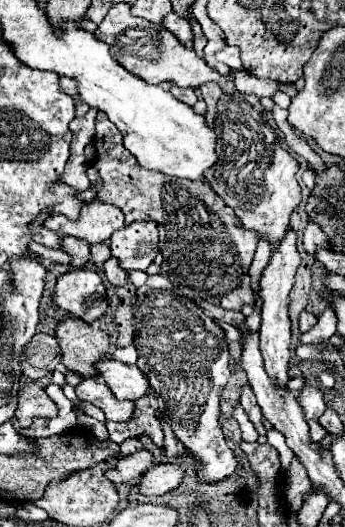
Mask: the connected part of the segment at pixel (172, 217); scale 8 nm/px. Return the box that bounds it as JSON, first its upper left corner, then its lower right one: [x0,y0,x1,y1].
[92,113,258,309]

